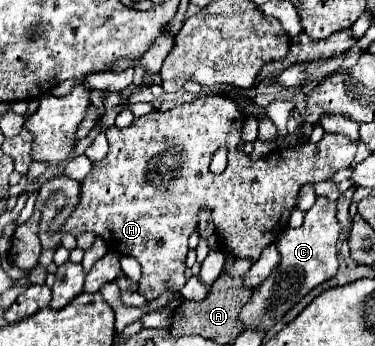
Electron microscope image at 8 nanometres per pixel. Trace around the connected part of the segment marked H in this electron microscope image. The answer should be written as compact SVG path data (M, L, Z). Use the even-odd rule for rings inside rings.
M209 94L199 96L187 104L179 104L165 112L157 110L147 116L141 116L127 128L111 126L107 130L109 152L103 160L93 164L91 172L81 182L79 204L75 206L60 232L51 235L47 232L43 234L45 238L41 238L39 234L40 242L45 240L45 244L57 244L58 248L65 233L81 234L91 230L93 234L101 234L109 250L133 256L141 264L139 294L147 300L155 300L165 290L181 290L185 286L187 238L197 226L197 214L201 206L209 206L213 224L217 228L219 244L231 250L237 258L257 260L261 256L261 250L273 244L277 236L287 228L289 214L297 204L299 188L307 182L327 180L337 170L349 168L357 152L357 142L349 142L345 140L345 136L325 134L317 144L297 144L293 148L274 151L266 158L251 162L249 155L235 150L241 140L243 120L243 112L231 98L223 94ZM221 146L229 148L227 168L221 174L213 174L209 170L209 164L213 154Z

